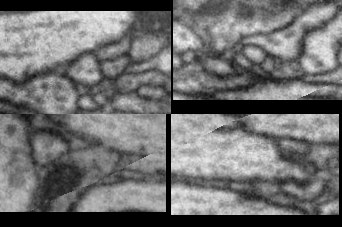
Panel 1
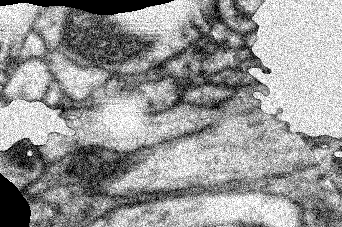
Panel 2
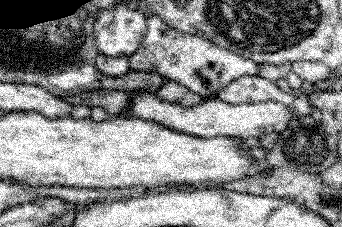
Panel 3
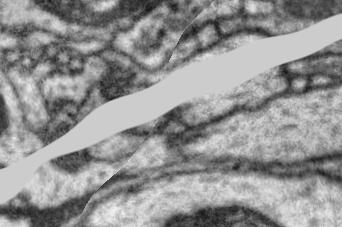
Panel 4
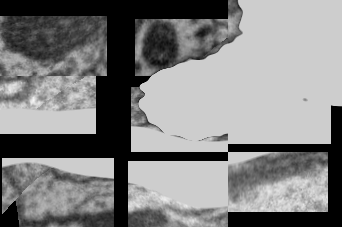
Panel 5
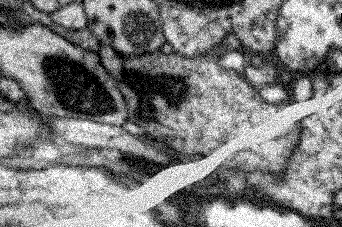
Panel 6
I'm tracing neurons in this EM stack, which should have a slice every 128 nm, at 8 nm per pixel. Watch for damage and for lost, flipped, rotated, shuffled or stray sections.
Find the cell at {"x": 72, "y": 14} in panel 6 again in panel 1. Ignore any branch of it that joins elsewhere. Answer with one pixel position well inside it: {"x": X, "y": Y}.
{"x": 85, "y": 70}

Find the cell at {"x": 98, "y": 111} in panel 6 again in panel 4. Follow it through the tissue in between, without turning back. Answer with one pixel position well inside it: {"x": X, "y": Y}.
{"x": 251, "y": 87}

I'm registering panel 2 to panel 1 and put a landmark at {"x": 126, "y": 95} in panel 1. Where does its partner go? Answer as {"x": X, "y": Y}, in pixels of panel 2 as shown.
{"x": 246, "y": 94}

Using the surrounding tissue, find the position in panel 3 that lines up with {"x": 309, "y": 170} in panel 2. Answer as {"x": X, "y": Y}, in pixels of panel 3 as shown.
{"x": 92, "y": 184}

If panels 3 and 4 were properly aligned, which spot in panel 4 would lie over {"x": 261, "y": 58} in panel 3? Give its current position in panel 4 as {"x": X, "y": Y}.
{"x": 95, "y": 33}

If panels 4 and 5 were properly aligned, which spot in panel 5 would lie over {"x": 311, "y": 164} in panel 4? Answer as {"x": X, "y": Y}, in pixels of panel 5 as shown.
{"x": 283, "y": 158}

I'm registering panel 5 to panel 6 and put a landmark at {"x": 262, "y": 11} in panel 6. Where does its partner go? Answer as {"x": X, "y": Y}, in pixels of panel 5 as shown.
{"x": 7, "y": 55}

